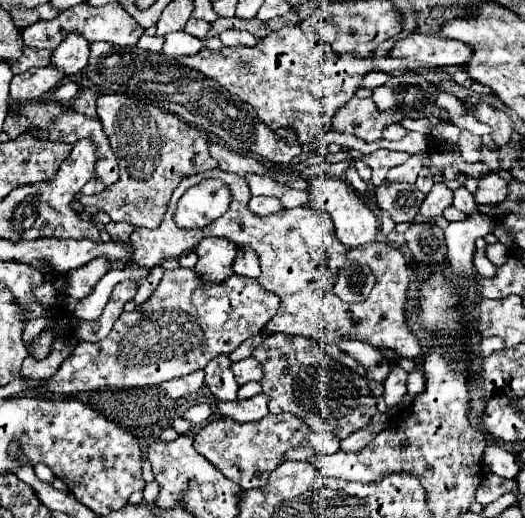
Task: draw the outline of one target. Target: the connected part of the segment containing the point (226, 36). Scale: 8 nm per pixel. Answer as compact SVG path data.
M237 29L223 31L219 35L219 39L223 41L223 45L229 45L229 47L235 47L235 45L255 45L257 43L257 39L249 31L237 31Z

